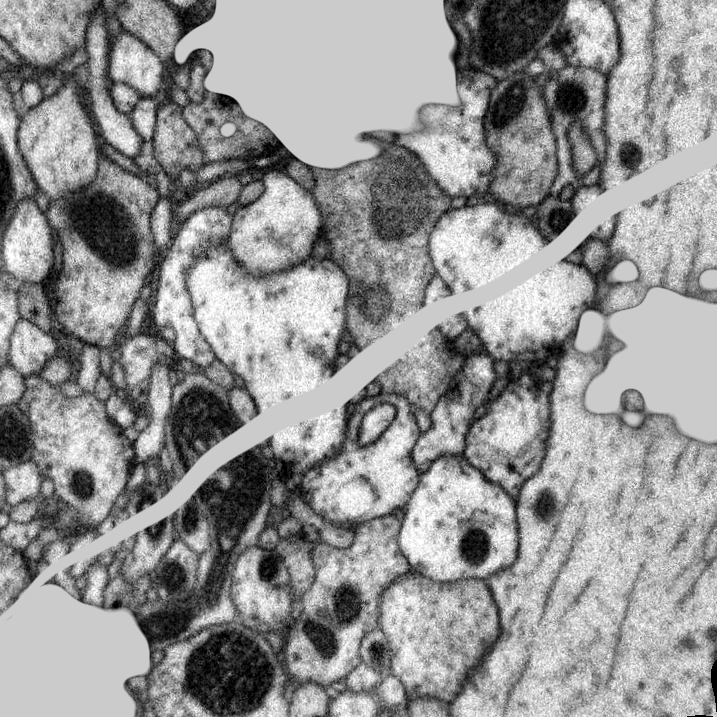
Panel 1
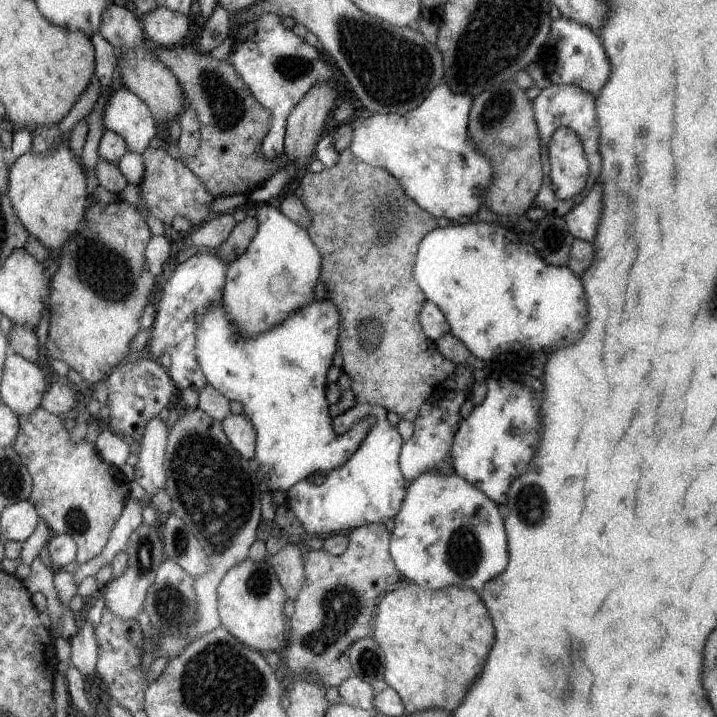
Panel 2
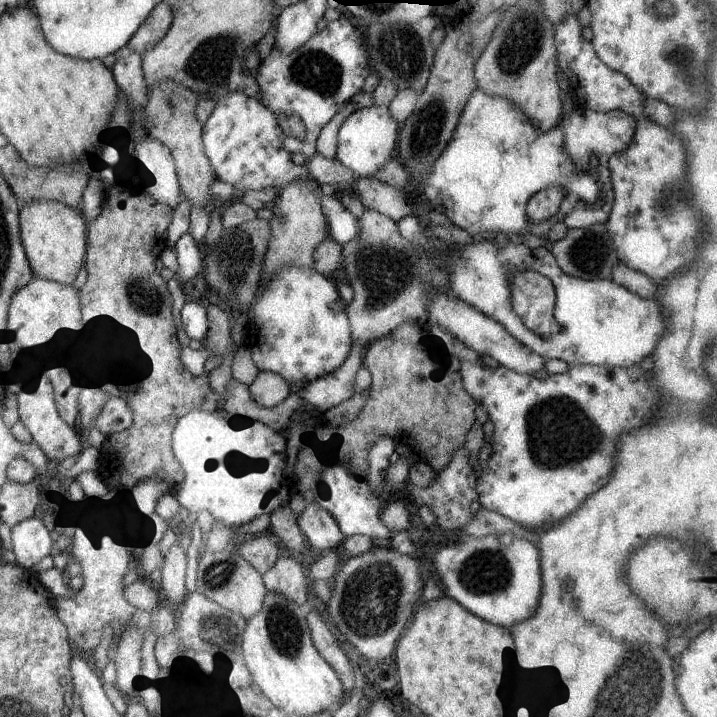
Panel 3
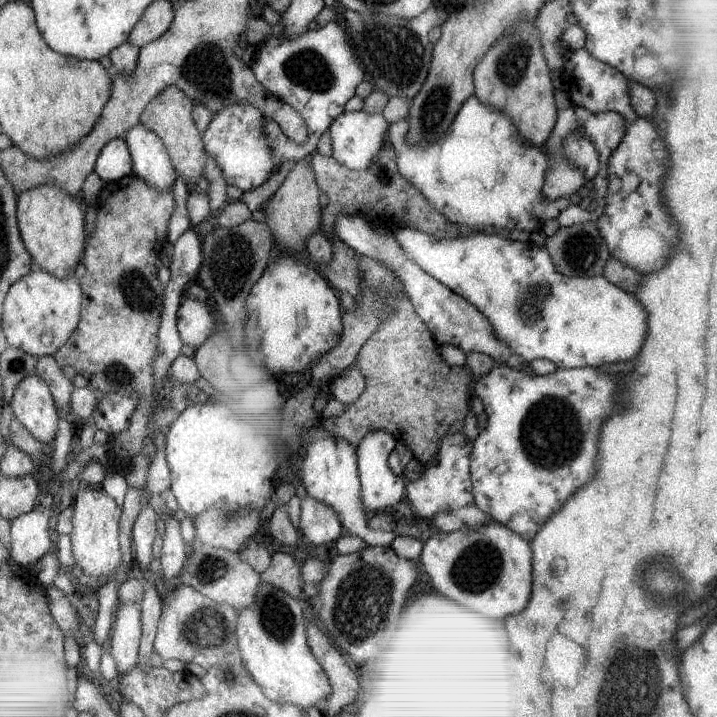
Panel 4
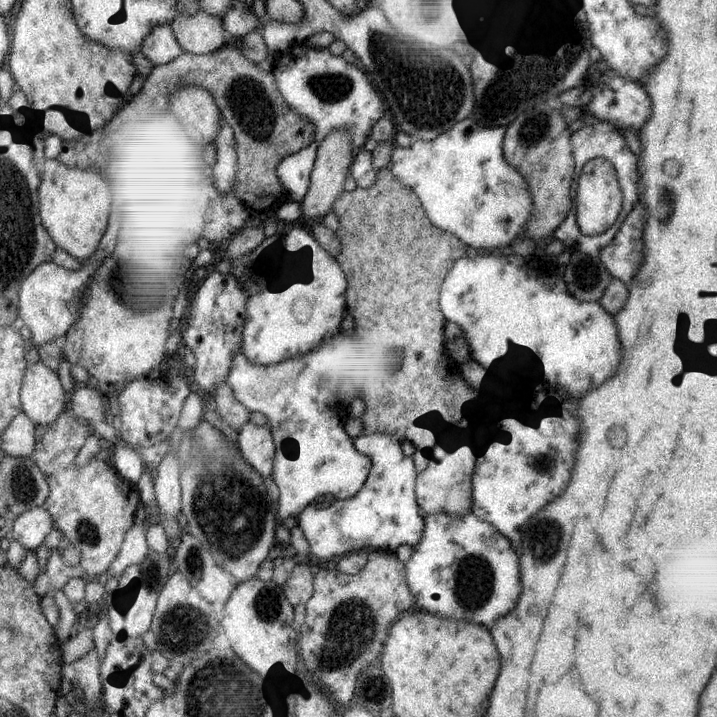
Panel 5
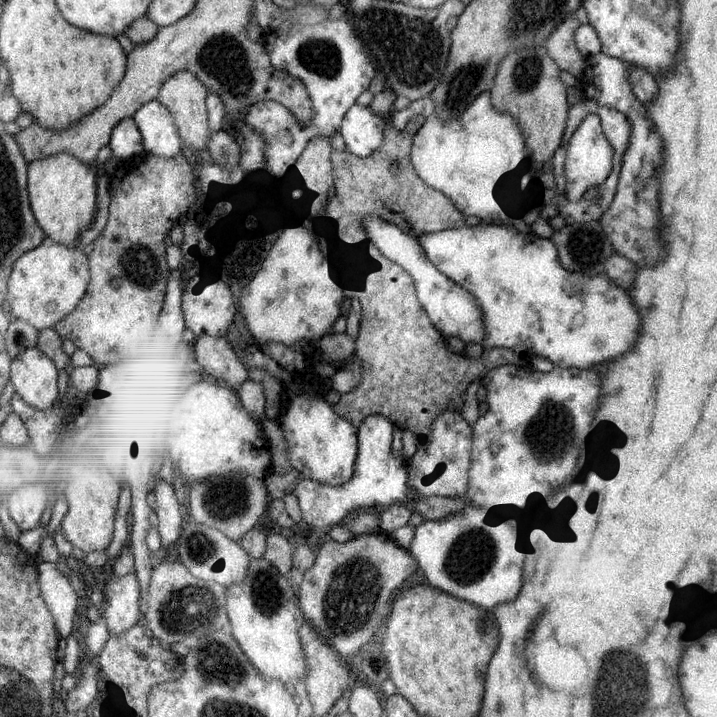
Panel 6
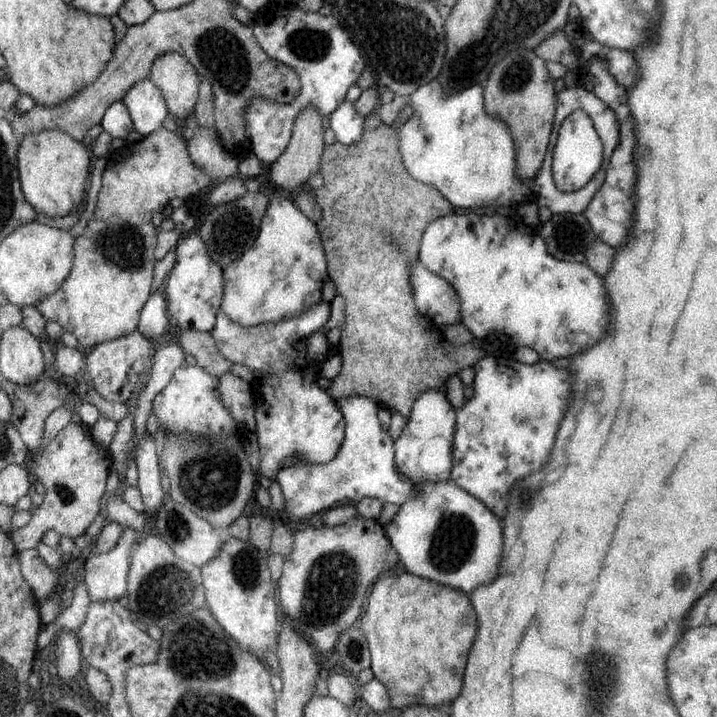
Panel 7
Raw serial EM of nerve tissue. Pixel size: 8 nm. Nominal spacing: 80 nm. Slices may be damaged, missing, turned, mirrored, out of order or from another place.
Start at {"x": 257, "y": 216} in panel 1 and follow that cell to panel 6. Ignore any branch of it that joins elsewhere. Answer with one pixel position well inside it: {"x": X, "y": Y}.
{"x": 296, "y": 296}

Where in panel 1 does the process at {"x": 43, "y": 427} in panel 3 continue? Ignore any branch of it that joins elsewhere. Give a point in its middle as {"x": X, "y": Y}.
{"x": 32, "y": 349}

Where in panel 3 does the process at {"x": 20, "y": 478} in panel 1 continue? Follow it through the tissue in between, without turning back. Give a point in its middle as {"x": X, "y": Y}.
{"x": 31, "y": 539}

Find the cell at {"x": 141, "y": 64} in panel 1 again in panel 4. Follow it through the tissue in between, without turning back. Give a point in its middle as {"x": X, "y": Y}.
{"x": 151, "y": 163}

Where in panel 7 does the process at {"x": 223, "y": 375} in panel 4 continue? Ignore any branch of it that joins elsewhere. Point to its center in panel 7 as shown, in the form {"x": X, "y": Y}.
{"x": 200, "y": 345}

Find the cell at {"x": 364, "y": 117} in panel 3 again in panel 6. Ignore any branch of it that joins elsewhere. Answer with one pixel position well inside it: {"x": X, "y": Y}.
{"x": 363, "y": 129}

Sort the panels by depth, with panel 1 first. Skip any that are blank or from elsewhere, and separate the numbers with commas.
1, 2, 5, 7, 6, 4, 3

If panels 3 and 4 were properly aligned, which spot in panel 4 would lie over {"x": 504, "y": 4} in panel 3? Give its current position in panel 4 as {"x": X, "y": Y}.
{"x": 504, "y": 4}

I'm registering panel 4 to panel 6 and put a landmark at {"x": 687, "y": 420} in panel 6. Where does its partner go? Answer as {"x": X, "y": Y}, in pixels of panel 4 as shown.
{"x": 683, "y": 417}

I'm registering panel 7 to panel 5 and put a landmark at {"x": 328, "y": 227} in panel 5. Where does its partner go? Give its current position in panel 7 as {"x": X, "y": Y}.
{"x": 305, "y": 183}

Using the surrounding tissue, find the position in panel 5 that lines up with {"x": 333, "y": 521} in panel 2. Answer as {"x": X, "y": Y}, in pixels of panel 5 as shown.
{"x": 344, "y": 542}

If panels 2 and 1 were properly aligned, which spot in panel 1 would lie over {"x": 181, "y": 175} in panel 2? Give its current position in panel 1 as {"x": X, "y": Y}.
{"x": 189, "y": 136}

